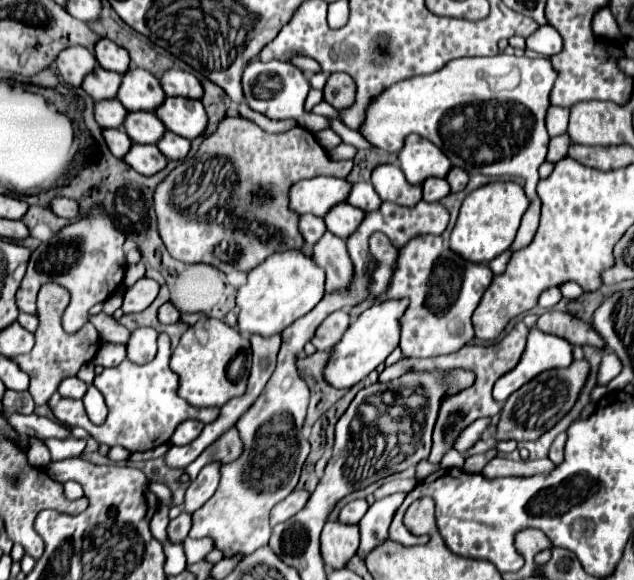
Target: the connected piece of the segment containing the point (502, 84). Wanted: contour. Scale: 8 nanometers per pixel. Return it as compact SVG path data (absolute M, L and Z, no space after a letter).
M494 55L494 57L462 57L450 61L444 69L432 73L432 75L420 75L406 81L400 81L380 95L376 95L368 109L366 119L358 127L358 133L376 149L398 153L404 145L404 137L410 133L416 133L420 137L426 137L432 141L442 153L452 161L452 165L468 171L468 173L484 173L490 177L522 177L526 195L532 199L530 211L522 219L522 225L518 229L518 235L512 243L512 251L524 249L534 239L534 233L538 229L540 219L540 199L536 195L536 183L538 183L538 167L546 161L548 153L548 133L544 127L544 115L550 107L548 103L548 91L552 89L552 83L556 81L556 71L552 71L552 65L548 59L528 59L528 57L516 57L516 55Z

